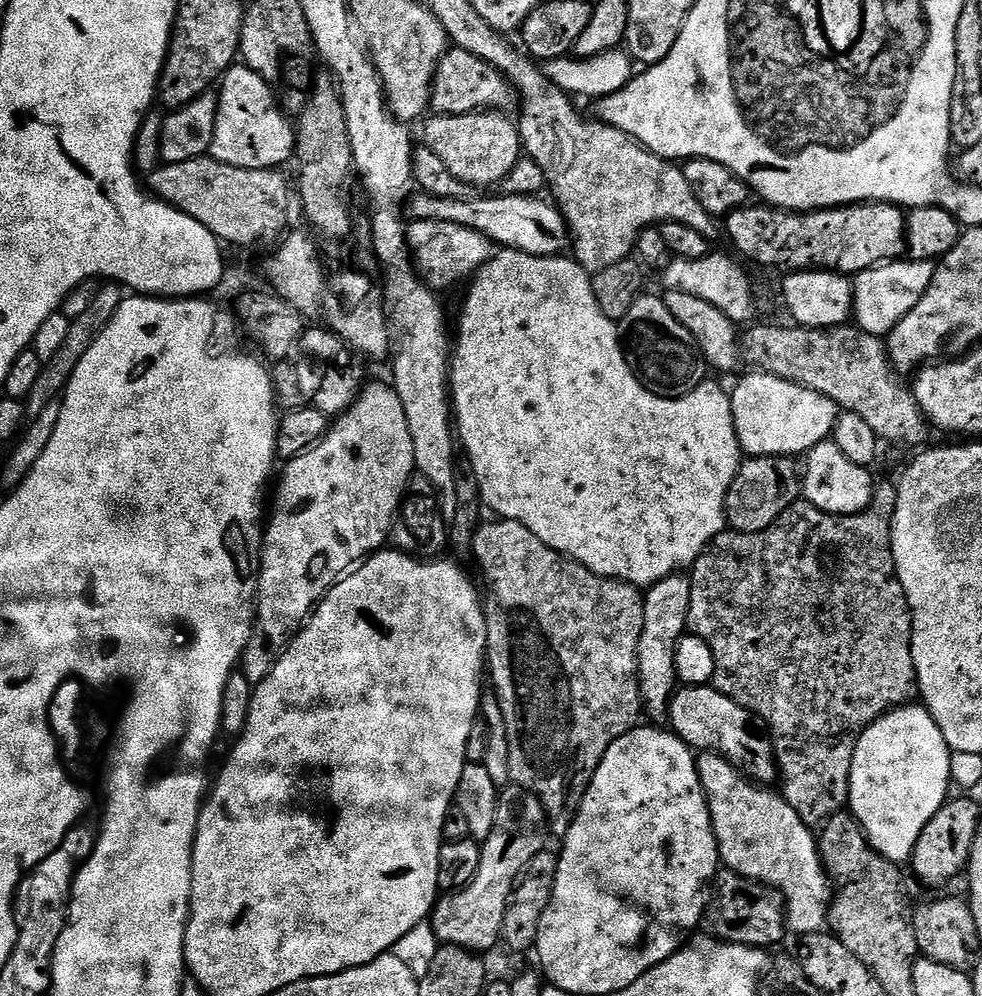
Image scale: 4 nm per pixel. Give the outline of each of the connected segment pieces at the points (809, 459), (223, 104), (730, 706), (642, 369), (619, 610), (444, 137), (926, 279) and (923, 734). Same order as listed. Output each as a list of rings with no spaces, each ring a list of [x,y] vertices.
[[[826,439],[810,449],[802,460],[802,496],[807,503],[818,510],[829,512],[835,516],[853,516],[865,512],[872,504],[873,473],[862,466],[854,466],[842,450],[831,439]]]
[[[237,62],[224,73],[218,84],[218,122],[214,126],[214,142],[210,155],[226,166],[242,166],[246,170],[279,169],[293,159],[297,129],[286,115],[281,101],[247,64]]]
[[[711,686],[681,687],[673,695],[672,703],[668,706],[666,720],[667,723],[672,723],[669,724],[671,731],[675,732],[679,740],[686,741],[689,748],[700,752],[716,752],[722,758],[729,760],[749,780],[761,786],[772,786],[777,783],[776,751],[773,750],[771,739],[766,735],[765,729],[761,727],[750,710],[738,706],[738,702],[723,696],[717,688]]]
[[[640,295],[623,320],[619,321],[620,345],[624,347],[624,357],[632,373],[654,394],[673,400],[690,394],[690,390],[704,383],[704,356],[690,330],[681,326],[674,319],[674,314],[666,310],[663,299],[659,295],[648,295]]]
[[[492,518],[492,521],[481,523],[477,528],[472,546],[471,555],[476,555],[480,568],[484,571],[484,580],[488,583],[488,596],[484,600],[484,617],[488,619],[488,650],[487,663],[490,665],[491,687],[494,689],[498,702],[502,706],[502,718],[506,718],[506,734],[510,742],[510,781],[515,787],[525,788],[528,792],[540,799],[544,807],[544,814],[548,817],[548,828],[563,838],[569,826],[574,822],[578,810],[582,806],[582,798],[602,762],[606,758],[606,750],[622,734],[637,727],[642,720],[642,701],[640,699],[640,679],[638,678],[638,642],[642,638],[644,625],[644,592],[633,584],[621,580],[611,580],[605,576],[594,574],[578,561],[563,556],[558,550],[546,546],[538,534],[530,534],[522,522]]]
[[[485,110],[462,113],[457,116],[433,115],[432,120],[425,119],[423,143],[454,174],[456,180],[464,184],[472,184],[477,190],[488,190],[499,185],[500,181],[514,170],[516,163],[522,158],[520,129],[513,117],[503,111]]]
[[[907,258],[875,264],[872,268],[855,273],[852,280],[852,316],[855,327],[866,334],[887,337],[894,326],[898,326],[898,322],[902,322],[902,318],[906,318],[906,314],[918,306],[935,273],[936,264],[933,261]]]
[[[916,702],[905,704],[903,708],[894,708],[886,715],[879,716],[860,735],[858,746],[854,750],[848,804],[851,815],[860,823],[864,835],[877,854],[893,862],[911,861],[914,846],[922,830],[926,830],[926,822],[930,822],[930,818],[938,814],[944,801],[949,799],[948,784],[953,783],[950,770],[952,753],[946,738],[942,738],[942,730],[938,730],[928,709]]]

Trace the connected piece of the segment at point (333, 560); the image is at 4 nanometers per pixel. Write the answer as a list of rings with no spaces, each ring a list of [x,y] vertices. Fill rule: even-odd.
[[[365,383],[356,401],[341,416],[335,417],[319,444],[287,461],[283,467],[276,501],[272,508],[270,504],[270,515],[266,520],[260,575],[256,582],[255,638],[246,646],[238,665],[239,671],[254,686],[274,670],[276,651],[283,649],[304,627],[333,584],[353,566],[385,547],[392,523],[401,511],[408,479],[414,476],[416,467],[414,442],[410,438],[406,410],[402,410],[402,398],[398,398],[391,383]]]

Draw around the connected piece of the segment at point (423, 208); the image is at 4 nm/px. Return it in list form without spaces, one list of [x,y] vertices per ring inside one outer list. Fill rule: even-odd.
[[[416,194],[411,197],[412,220],[441,220],[442,222],[454,222],[458,226],[466,226],[478,234],[482,234],[486,239],[492,241],[493,245],[504,250],[514,252],[525,252],[531,256],[559,256],[569,247],[570,237],[568,235],[568,223],[564,220],[564,215],[555,203],[536,196],[506,196],[495,194],[478,194],[469,200],[455,200],[454,198],[438,198],[427,194]]]

